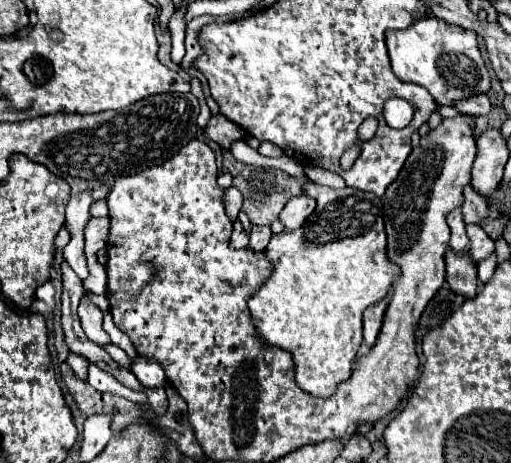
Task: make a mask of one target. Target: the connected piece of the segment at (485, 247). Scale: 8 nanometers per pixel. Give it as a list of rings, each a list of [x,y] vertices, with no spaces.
[[[467,225],[467,235],[471,239],[469,243],[469,255],[473,257],[473,261],[481,261],[485,257],[489,257],[495,249],[493,249],[493,239],[479,227],[479,225]]]

